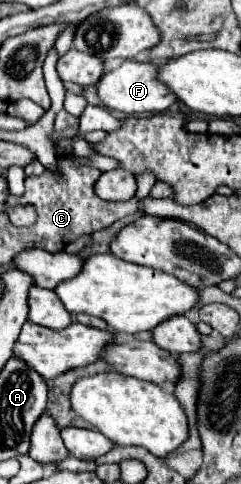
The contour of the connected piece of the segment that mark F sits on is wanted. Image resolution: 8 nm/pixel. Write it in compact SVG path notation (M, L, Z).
M126 60L118 70L106 72L102 80L96 86L100 102L114 110L122 112L126 116L136 116L136 114L156 114L168 110L174 102L178 102L176 94L170 92L170 88L158 78L158 66L152 62L136 62L136 60Z

